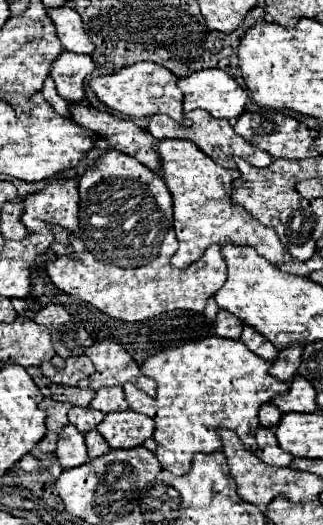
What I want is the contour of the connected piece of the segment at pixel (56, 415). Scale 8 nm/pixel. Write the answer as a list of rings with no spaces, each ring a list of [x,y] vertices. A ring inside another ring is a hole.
[[[44,397],[44,399],[38,403],[38,407],[40,407],[42,411],[46,411],[46,427],[48,427],[48,431],[60,433],[60,429],[62,429],[64,425],[68,425],[66,413],[68,413],[68,409],[70,409],[72,405],[54,401],[54,399],[50,399],[50,397]]]

